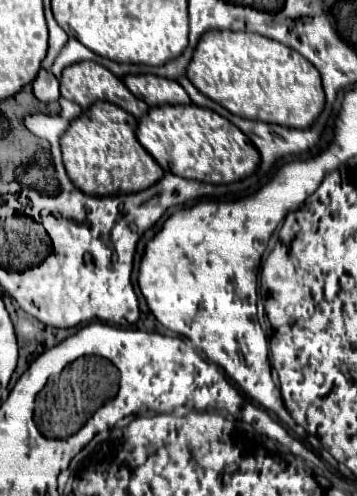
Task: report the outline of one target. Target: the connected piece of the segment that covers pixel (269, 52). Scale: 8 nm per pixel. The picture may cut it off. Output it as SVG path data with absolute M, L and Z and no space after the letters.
M231 30L203 34L187 76L207 98L241 118L303 130L313 126L325 108L325 92L317 68L299 52L261 34Z

